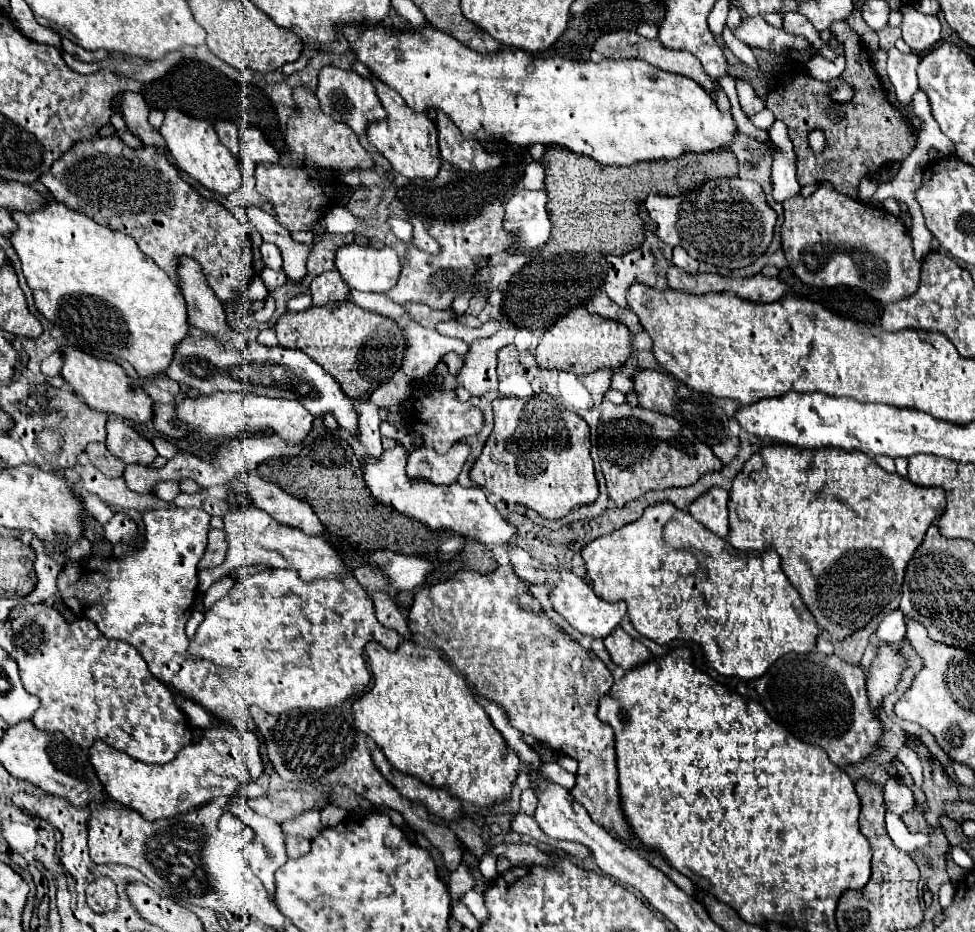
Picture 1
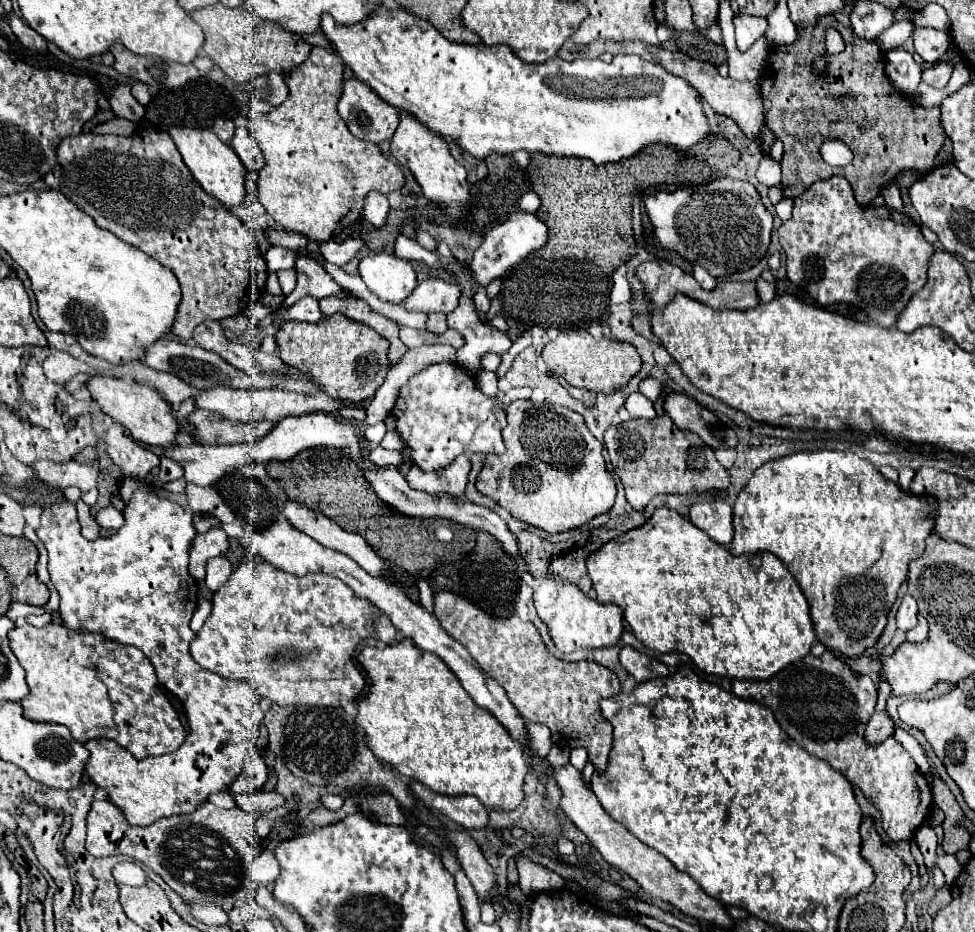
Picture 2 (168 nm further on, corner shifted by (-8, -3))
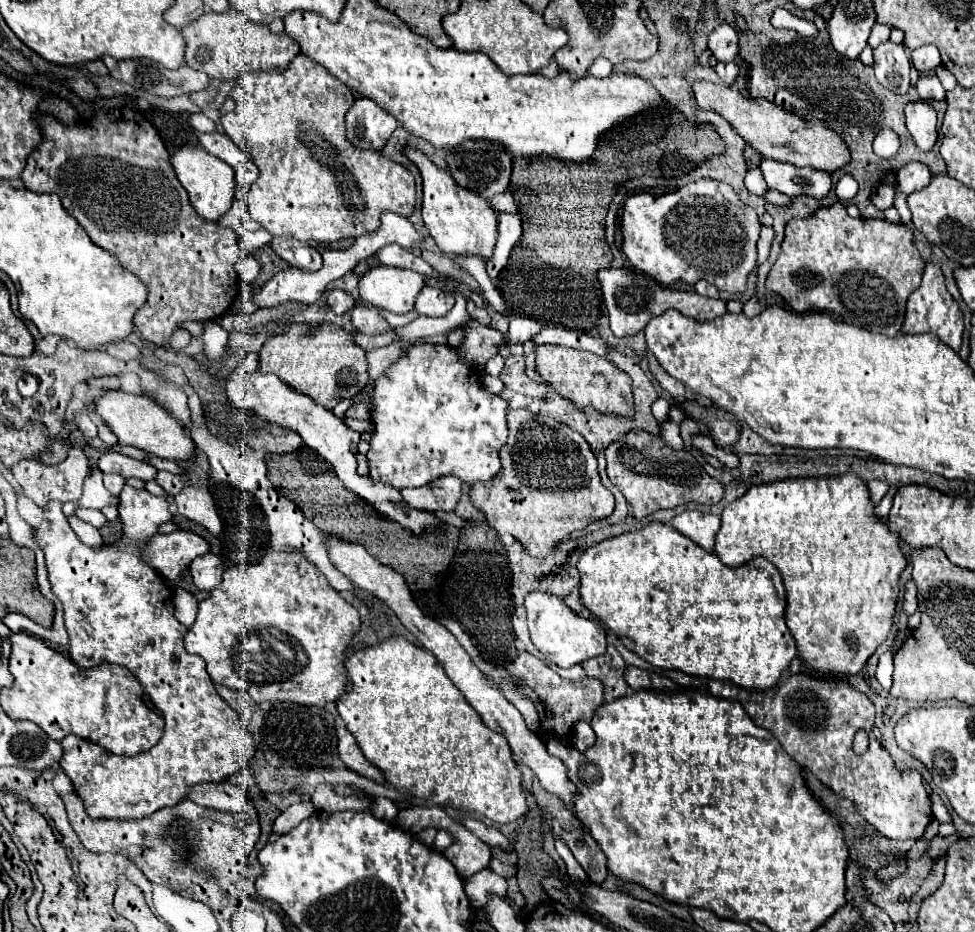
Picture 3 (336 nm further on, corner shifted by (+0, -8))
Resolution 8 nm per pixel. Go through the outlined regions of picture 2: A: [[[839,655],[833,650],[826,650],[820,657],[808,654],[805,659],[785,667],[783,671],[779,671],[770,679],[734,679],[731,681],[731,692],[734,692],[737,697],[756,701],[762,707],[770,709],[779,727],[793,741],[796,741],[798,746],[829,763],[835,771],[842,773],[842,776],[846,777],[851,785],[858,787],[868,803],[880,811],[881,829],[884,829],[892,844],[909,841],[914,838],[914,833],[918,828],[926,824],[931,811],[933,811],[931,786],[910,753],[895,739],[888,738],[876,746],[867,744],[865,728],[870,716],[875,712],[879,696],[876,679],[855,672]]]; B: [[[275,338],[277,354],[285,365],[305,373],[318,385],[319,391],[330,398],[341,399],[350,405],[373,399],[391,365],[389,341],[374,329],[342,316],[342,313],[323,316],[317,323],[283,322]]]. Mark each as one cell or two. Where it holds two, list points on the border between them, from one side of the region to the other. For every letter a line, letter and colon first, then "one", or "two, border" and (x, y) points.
A: one
B: one

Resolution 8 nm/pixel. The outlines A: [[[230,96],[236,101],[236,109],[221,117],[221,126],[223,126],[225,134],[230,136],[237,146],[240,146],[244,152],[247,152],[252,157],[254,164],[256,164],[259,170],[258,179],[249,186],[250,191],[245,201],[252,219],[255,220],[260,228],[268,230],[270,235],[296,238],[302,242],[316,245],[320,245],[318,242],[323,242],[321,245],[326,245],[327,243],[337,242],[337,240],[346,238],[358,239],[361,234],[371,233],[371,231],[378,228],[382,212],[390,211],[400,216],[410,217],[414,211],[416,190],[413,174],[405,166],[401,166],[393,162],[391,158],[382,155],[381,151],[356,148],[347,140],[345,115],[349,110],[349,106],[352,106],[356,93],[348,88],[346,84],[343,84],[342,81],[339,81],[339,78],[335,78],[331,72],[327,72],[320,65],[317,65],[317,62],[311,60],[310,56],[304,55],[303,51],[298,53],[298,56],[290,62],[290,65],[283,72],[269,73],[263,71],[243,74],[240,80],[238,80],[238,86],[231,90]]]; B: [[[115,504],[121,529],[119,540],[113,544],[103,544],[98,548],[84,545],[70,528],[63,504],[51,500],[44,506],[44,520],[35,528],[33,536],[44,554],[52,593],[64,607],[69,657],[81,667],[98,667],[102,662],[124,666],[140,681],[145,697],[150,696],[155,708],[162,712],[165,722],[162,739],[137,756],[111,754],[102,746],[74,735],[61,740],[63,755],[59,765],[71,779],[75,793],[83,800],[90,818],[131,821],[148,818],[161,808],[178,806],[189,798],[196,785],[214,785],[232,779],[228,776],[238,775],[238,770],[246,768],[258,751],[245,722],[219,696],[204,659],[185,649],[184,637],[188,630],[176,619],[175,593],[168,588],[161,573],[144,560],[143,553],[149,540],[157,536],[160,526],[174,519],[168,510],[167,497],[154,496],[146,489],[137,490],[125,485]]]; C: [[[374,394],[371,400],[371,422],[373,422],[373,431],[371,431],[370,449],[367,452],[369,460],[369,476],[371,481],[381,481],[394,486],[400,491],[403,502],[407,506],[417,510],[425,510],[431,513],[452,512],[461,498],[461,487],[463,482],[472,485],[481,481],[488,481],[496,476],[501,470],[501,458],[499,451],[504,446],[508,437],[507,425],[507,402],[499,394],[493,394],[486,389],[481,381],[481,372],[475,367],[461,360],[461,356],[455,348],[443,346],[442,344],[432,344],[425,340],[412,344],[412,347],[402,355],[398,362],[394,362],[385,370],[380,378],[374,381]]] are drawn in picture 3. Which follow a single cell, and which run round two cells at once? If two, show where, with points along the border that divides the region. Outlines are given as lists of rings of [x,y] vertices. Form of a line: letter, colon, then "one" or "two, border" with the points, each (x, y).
A: one
B: one
C: two, border (463, 481), (459, 477), (448, 473), (424, 485), (406, 487), (400, 491)

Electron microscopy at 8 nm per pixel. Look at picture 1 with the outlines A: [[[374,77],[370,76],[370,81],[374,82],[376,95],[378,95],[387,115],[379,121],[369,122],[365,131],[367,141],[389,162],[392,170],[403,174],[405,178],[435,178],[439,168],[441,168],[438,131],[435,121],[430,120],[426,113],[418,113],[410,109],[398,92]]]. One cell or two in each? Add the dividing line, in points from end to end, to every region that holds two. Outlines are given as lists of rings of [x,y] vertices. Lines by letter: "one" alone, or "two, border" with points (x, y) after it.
A: one

